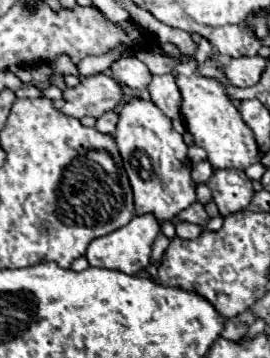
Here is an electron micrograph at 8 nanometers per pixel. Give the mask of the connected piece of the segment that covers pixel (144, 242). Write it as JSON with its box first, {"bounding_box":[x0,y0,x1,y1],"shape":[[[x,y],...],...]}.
{"bounding_box":[85,213,161,275],"shape":[[[151,213],[135,215],[125,227],[91,241],[89,247],[87,247],[85,257],[89,259],[89,265],[93,265],[93,267],[117,269],[117,271],[123,271],[127,275],[137,275],[141,269],[145,269],[149,265],[151,245],[153,245],[159,231],[161,231],[161,227],[159,227],[155,215],[151,215]]]}

